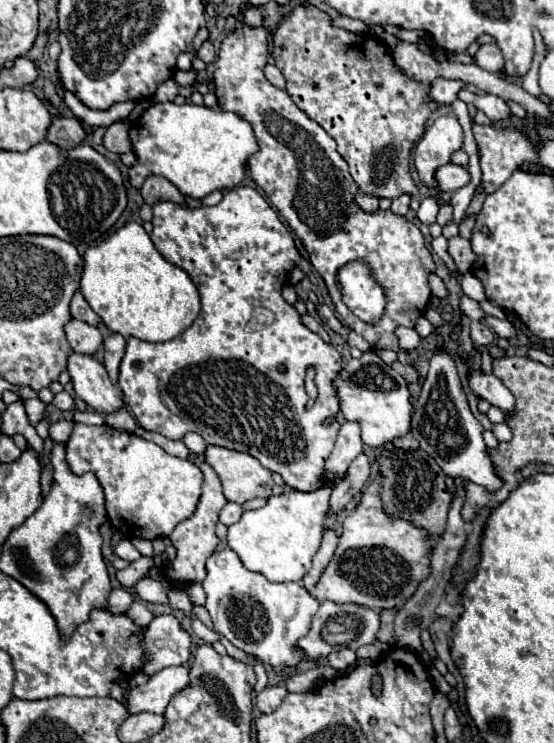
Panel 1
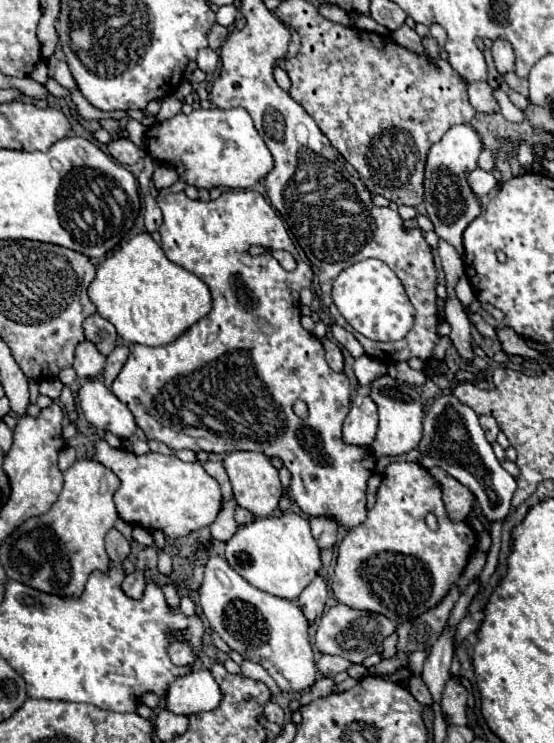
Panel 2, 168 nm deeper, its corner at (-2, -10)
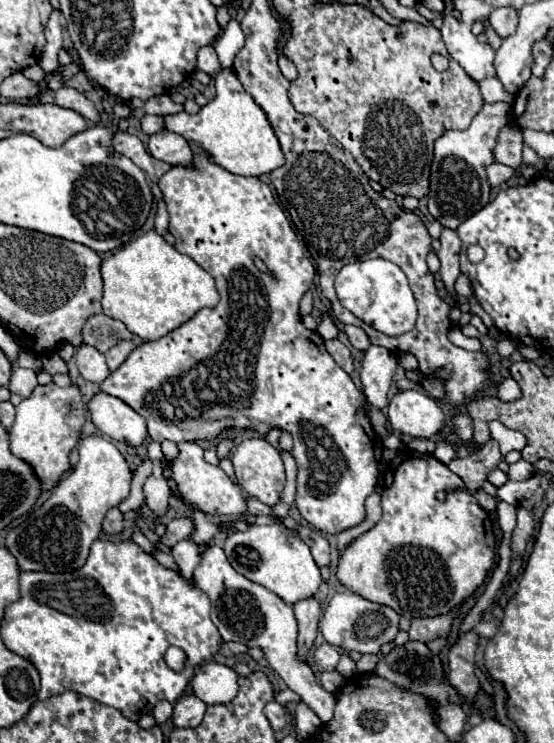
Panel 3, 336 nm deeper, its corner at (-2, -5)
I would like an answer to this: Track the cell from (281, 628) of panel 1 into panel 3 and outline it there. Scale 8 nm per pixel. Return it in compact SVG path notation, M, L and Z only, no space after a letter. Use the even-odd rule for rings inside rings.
M212 545L204 553L202 563L194 569L194 581L210 595L212 623L218 627L222 639L264 649L270 667L284 679L284 683L300 695L300 699L320 717L322 723L332 721L336 707L334 693L316 683L308 663L300 665L300 661L296 661L296 617L292 607L266 587L236 573L218 545Z

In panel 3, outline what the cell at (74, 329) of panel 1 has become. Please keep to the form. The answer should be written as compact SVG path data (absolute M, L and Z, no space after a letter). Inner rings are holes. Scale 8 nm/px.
M80 345L78 355L76 355L76 365L78 365L80 375L92 383L102 383L110 375L104 355L90 345Z

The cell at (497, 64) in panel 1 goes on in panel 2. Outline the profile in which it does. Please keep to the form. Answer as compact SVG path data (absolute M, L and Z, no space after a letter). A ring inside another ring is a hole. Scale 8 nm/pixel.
M494 40L492 58L494 58L494 66L496 66L500 76L504 76L508 72L514 72L514 52L512 52L512 46L508 42Z

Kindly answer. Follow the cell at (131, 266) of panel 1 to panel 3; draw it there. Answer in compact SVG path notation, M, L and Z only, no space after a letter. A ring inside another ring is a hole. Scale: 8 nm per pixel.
M155 230L148 231L114 251L102 261L104 313L122 321L144 341L160 339L182 323L192 319L202 307L214 307L220 301L214 277L194 259L182 255Z

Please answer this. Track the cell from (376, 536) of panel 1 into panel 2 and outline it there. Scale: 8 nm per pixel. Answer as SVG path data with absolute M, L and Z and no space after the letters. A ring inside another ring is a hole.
M392 462L382 476L376 504L368 512L368 518L356 526L350 528L344 536L344 540L338 546L338 558L334 568L334 578L330 582L330 588L334 592L334 598L340 604L346 604L356 610L368 610L386 616L392 622L406 622L406 618L416 618L424 610L430 610L444 598L448 588L460 578L470 550L472 550L472 530L466 526L466 522L452 522L446 516L442 494L436 482L428 476L428 472L414 462ZM434 514L438 520L438 528L430 530L426 524L426 516Z

